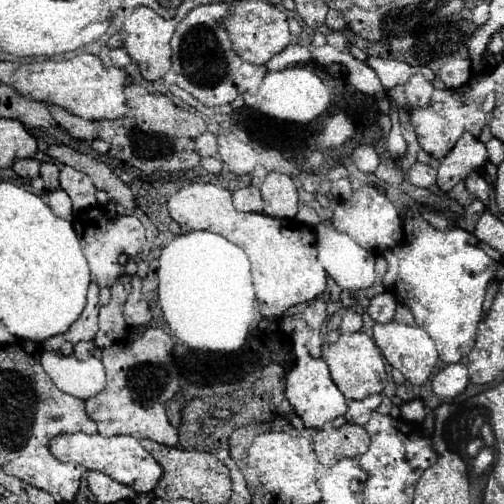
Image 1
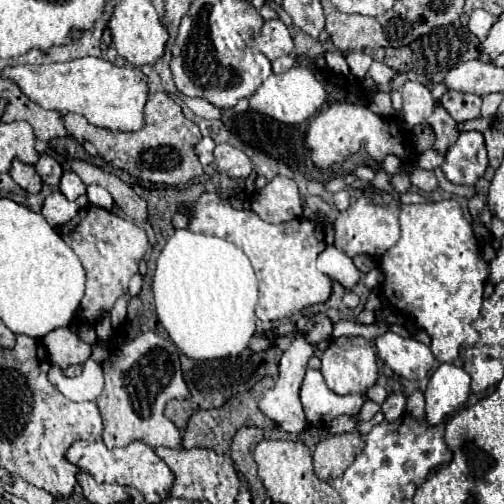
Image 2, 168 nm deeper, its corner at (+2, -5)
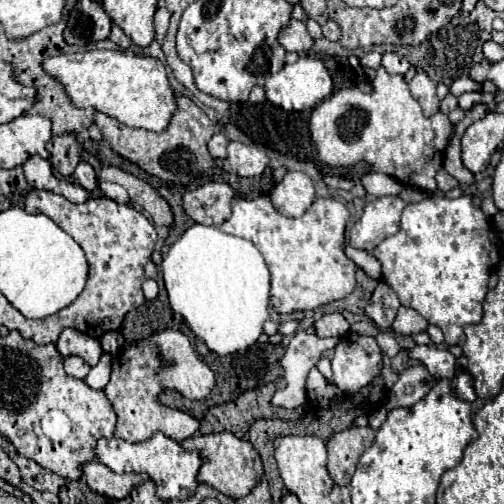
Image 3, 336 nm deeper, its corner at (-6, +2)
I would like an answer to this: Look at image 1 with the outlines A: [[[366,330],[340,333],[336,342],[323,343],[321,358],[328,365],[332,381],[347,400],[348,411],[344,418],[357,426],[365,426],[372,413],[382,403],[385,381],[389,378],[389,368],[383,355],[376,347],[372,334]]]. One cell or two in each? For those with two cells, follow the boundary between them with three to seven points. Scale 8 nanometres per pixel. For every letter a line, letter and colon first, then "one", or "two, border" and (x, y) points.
A: two, border (381, 395), (373, 393), (362, 399), (347, 400)

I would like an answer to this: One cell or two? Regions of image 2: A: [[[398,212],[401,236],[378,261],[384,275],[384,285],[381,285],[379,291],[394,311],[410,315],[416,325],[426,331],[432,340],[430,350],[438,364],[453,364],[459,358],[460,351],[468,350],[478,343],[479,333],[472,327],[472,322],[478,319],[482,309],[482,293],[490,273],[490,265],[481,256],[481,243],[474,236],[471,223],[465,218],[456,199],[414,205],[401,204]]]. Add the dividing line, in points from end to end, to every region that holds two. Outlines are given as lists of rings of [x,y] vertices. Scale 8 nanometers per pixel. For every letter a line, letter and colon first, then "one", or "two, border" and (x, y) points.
A: one

